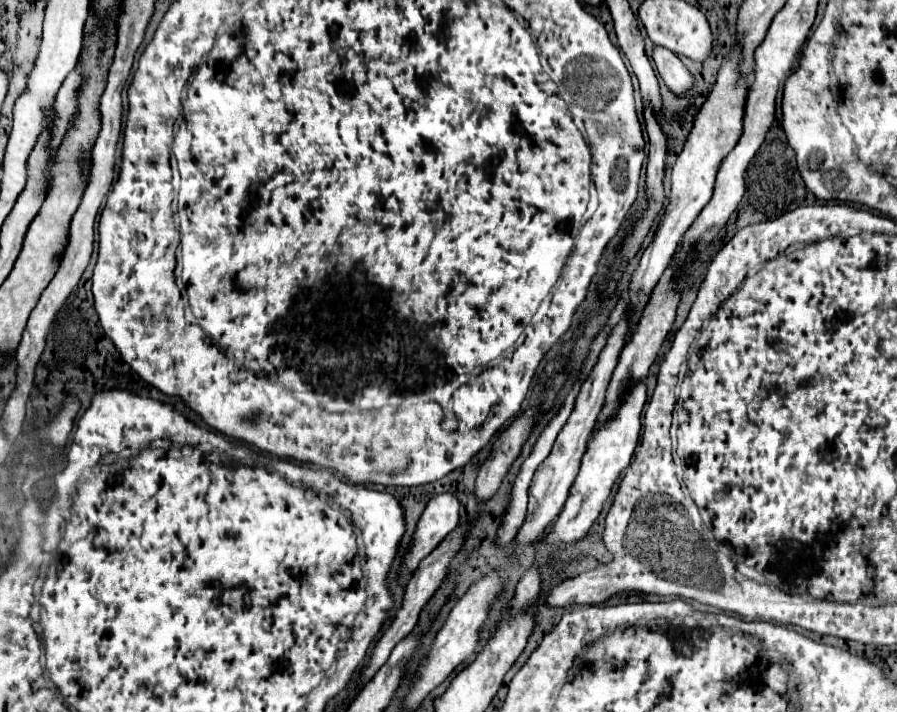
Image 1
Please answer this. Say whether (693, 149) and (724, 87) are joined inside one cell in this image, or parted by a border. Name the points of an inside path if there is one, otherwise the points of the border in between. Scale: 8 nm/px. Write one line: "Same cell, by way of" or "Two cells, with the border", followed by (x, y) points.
Same cell, by way of (710, 119)

